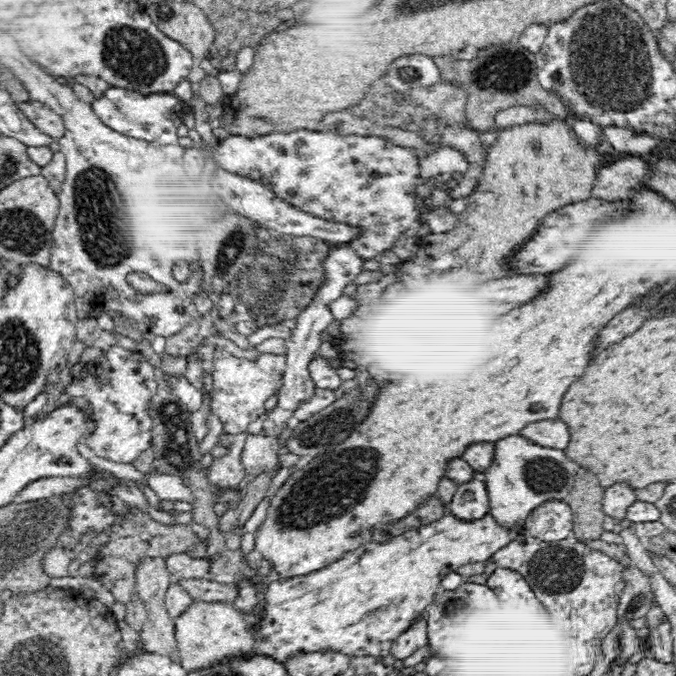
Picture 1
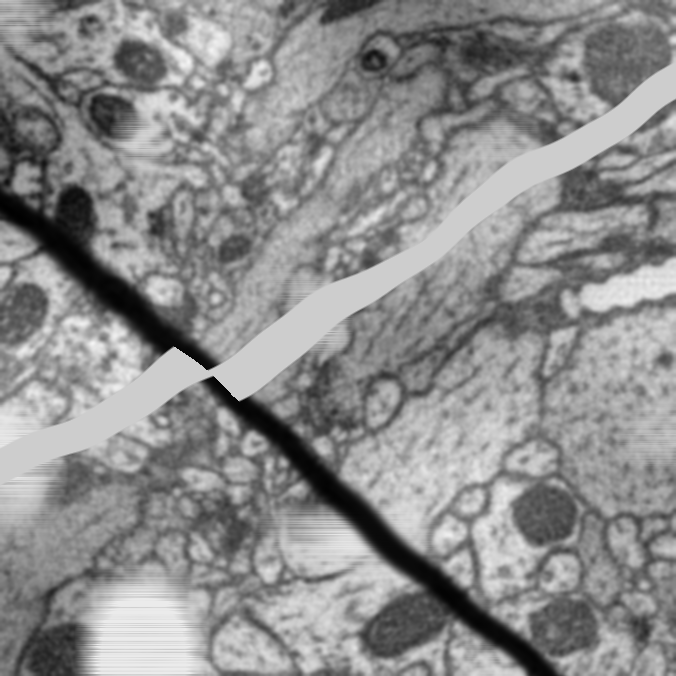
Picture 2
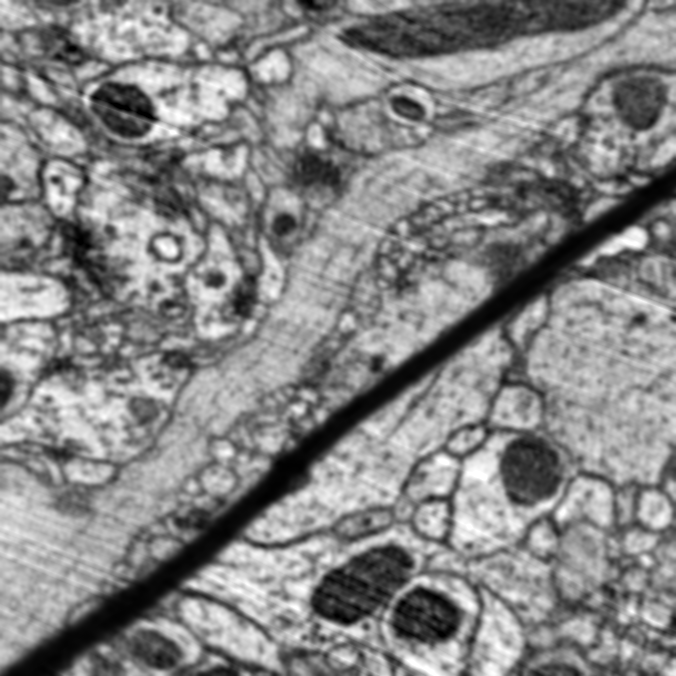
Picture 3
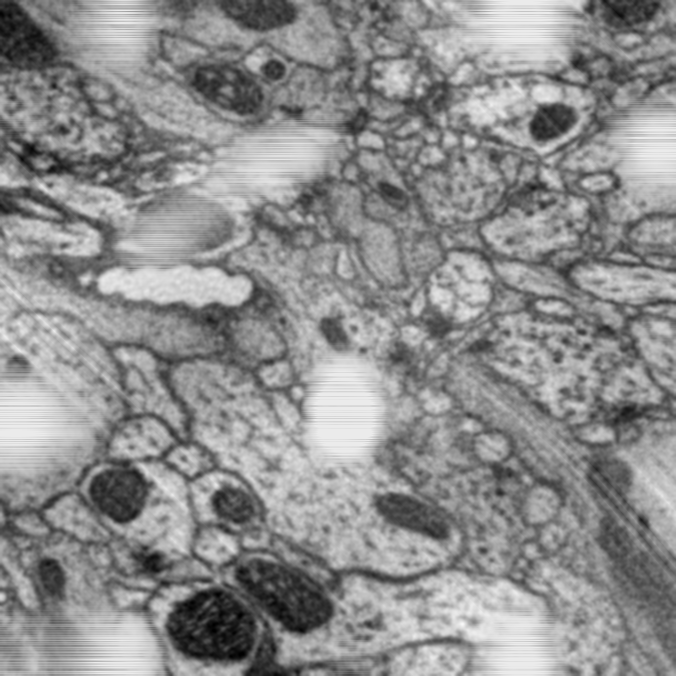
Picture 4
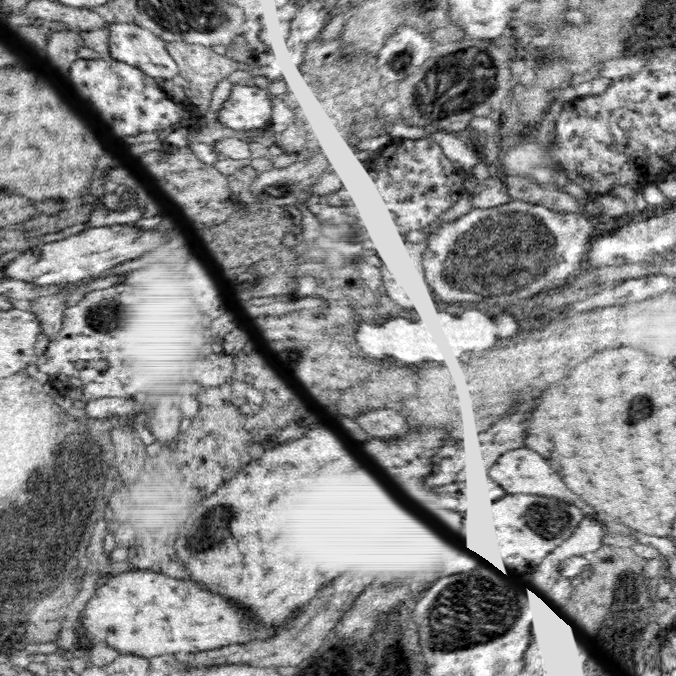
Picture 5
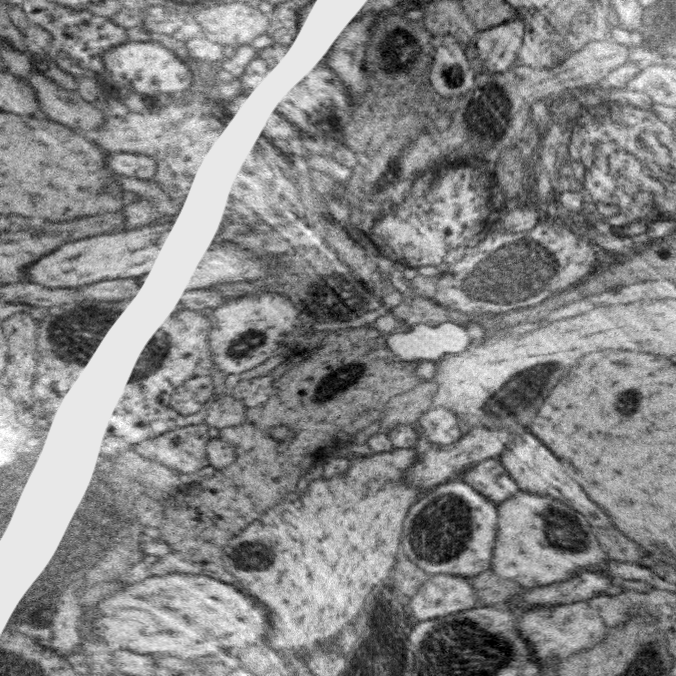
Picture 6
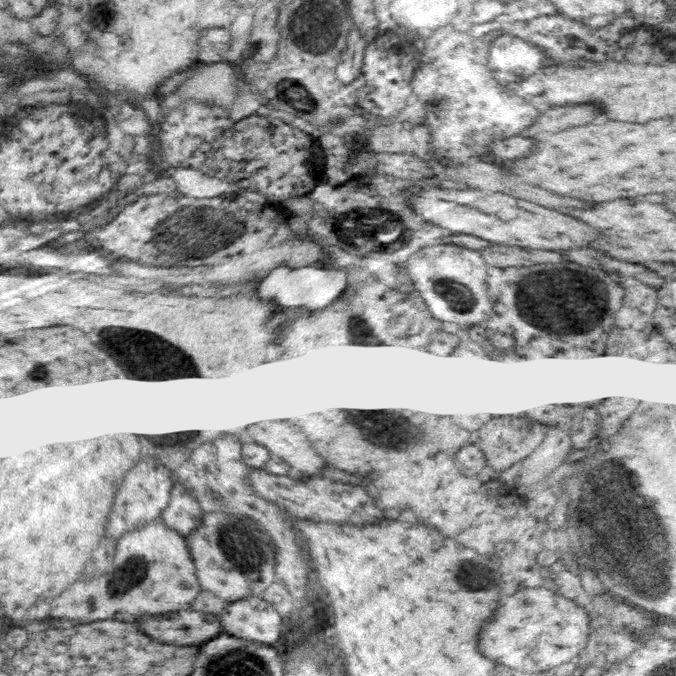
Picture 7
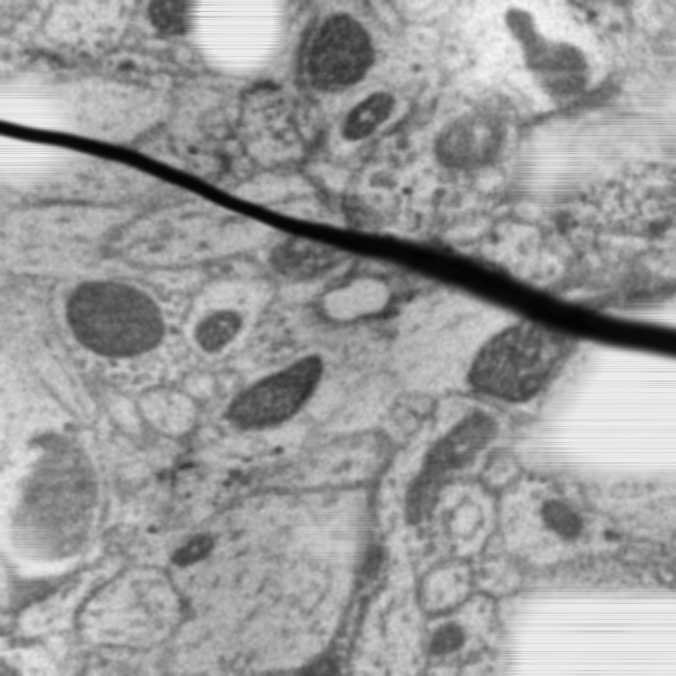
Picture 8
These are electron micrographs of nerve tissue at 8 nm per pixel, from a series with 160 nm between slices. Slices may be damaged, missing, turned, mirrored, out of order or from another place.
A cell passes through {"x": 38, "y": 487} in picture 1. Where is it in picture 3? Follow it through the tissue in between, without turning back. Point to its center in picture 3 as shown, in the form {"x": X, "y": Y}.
{"x": 78, "y": 470}

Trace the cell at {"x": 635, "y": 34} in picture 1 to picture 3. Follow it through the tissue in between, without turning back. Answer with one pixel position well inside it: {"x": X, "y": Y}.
{"x": 642, "y": 119}

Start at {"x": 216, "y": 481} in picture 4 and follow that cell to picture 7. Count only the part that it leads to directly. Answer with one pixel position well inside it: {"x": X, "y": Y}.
{"x": 233, "y": 560}

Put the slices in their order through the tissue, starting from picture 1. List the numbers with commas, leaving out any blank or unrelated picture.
1, 2, 3, 4, 5, 6, 7, 8

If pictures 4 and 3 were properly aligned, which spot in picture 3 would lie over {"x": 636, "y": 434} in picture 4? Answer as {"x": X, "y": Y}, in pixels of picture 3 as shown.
{"x": 46, "y": 466}

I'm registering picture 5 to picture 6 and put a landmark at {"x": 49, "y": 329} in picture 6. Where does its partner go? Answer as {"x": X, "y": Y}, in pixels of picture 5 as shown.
{"x": 70, "y": 311}

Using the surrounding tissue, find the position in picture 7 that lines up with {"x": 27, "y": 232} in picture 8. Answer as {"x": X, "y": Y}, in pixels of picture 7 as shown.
{"x": 651, "y": 222}

